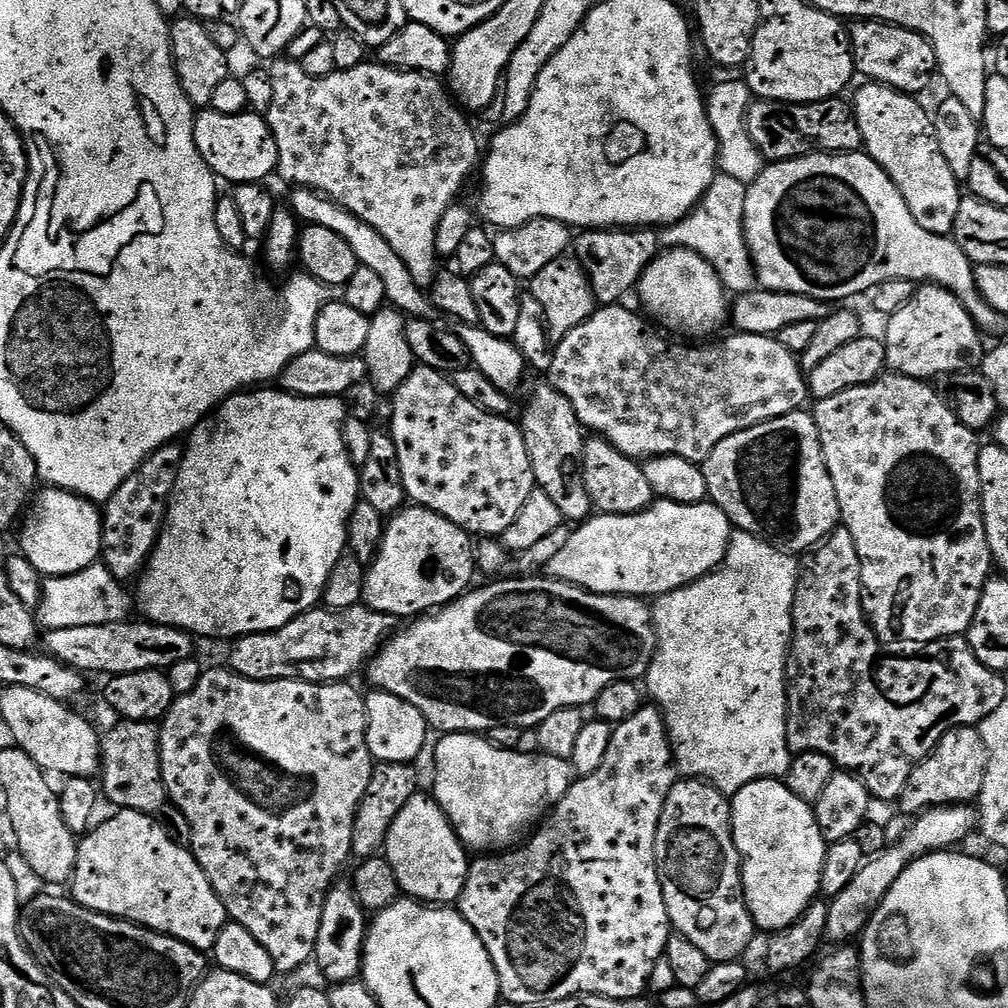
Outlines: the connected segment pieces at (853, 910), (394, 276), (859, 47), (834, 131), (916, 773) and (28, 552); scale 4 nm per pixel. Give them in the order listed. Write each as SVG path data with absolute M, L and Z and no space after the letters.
M960 802L957 808L944 808L948 806L928 806L915 817L916 820L904 832L901 840L893 839L884 848L875 849L871 854L865 855L862 866L846 882L846 886L837 896L831 897L828 905L828 931L827 939L848 942L851 936L859 937L868 922L876 912L876 907L884 901L885 894L894 886L894 882L907 870L913 860L927 856L937 850L948 850L959 840L964 840L971 834L972 828L977 827L978 812L975 807L967 808L967 803Z
M293 187L291 192L292 197L286 201L286 204L295 214L296 219L304 224L326 226L326 230L334 230L334 234L339 234L354 249L354 258L358 258L360 267L374 270L374 274L382 278L382 286L386 286L388 295L387 303L391 307L412 318L424 318L433 311L432 301L426 295L425 289L416 284L414 278L410 278L410 270L406 270L406 262L402 262L402 258L394 254L390 242L386 242L386 238L382 238L382 234L378 234L374 226L366 226L362 218L350 214L350 210L338 206L333 200L312 188Z
M856 20L850 28L852 37L852 57L856 60L856 71L869 81L885 84L900 92L920 94L920 91L937 75L936 55L932 43L922 34L912 32L909 28L899 28L897 24L883 24L881 20Z
M756 98L751 101L744 122L754 146L768 162L793 160L795 156L814 152L858 152L864 143L853 105L849 101L847 104L844 98L809 104L780 104L777 100Z
M957 726L952 728L936 743L935 750L910 774L904 787L902 804L905 804L912 814L916 814L933 802L947 801L944 800L947 796L976 798L982 790L983 779L986 778L987 764L987 746L979 727Z
M43 487L29 503L23 524L19 551L42 576L69 576L97 563L100 557L103 513L93 501L76 493Z

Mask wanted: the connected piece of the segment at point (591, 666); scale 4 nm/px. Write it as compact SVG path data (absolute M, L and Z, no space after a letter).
M528 574L523 578L512 579L516 580L496 580L493 584L482 585L481 588L473 587L453 600L451 604L445 604L443 608L431 614L413 619L409 623L412 624L409 628L401 627L395 635L385 639L382 647L366 665L371 687L410 702L410 706L417 708L435 731L437 728L437 733L480 734L491 728L493 724L499 723L513 726L525 726L524 724L538 726L559 708L580 708L585 706L584 704L591 705L596 695L606 690L606 686L610 686L610 682L621 677L625 680L639 681L647 673L649 666L652 665L652 656L656 652L656 627L652 624L652 609L643 599L635 596L599 596L596 592L587 592L585 588L579 588L561 580L553 580L544 574Z

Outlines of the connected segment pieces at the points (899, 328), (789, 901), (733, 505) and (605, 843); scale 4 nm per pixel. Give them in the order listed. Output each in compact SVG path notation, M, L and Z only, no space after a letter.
M938 284L917 287L910 302L887 317L886 324L888 329L882 333L882 339L887 367L893 373L915 380L932 382L942 374L975 369L986 352L986 344L980 341L981 329L965 310L964 303Z
M765 778L750 782L746 786L742 786L742 790L738 790L735 796L731 797L730 803L732 806L732 837L734 838L734 846L738 850L742 861L740 866L740 881L744 887L744 901L748 907L749 914L752 915L752 923L759 931L761 928L764 934L780 932L784 928L790 927L808 909L812 901L821 895L822 866L828 853L829 841L826 839L825 832L820 829L820 824L816 820L815 807L809 801L803 800L794 790L790 790L783 779Z
M811 411L787 412L784 416L743 428L722 438L722 442L710 450L702 467L708 500L724 511L733 529L759 536L789 554L807 553L841 523L838 494L834 490L830 470L826 470L820 431Z
M642 706L634 714L630 714L630 718L613 727L606 758L602 758L602 766L598 766L598 770L594 770L588 776L579 777L568 787L556 807L543 817L542 823L531 833L532 840L525 839L519 846L509 847L499 854L481 855L476 858L480 860L473 859L469 863L468 876L464 879L462 894L458 901L458 911L466 918L466 922L470 922L478 938L482 938L494 962L494 970L500 983L500 995L505 1001L508 999L512 1004L532 1004L536 999L539 1001L551 996L573 996L579 992L602 994L615 1000L634 1000L643 997L649 991L648 983L650 973L654 970L654 962L664 959L668 938L674 932L668 922L662 882L656 869L656 835L658 822L662 818L662 806L677 776L678 772L672 759L672 741L668 738L668 727L664 725L664 717L661 716L659 708Z

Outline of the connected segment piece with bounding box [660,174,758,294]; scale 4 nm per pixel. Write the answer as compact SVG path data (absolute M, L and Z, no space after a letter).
M717 174L700 203L688 216L683 216L678 223L667 225L660 232L661 249L685 248L694 250L718 274L729 293L750 292L757 287L756 268L752 265L752 255L744 237L744 211L748 185L735 178Z

